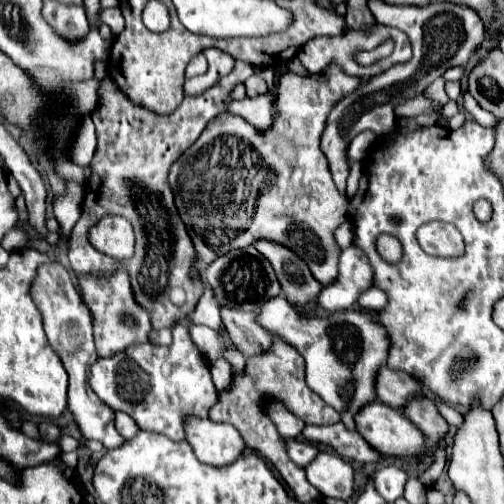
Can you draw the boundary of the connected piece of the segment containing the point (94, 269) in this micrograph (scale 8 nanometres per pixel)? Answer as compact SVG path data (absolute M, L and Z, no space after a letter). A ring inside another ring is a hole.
M236 62L236 68L232 74L220 78L212 88L208 88L206 92L202 92L198 96L190 96L190 98L186 96L182 100L182 104L176 110L172 110L172 114L152 114L152 110L144 110L142 106L132 106L132 102L128 102L128 98L120 92L116 82L110 78L106 78L98 90L100 106L92 114L92 122L96 126L96 136L98 136L98 146L96 146L96 154L90 162L92 176L90 176L88 186L86 186L82 216L80 216L78 224L74 226L70 242L68 242L70 244L70 250L68 250L70 266L76 274L76 278L82 278L82 276L104 276L104 278L108 278L116 272L114 268L124 266L124 270L130 276L134 298L144 310L148 310L154 330L172 328L176 322L182 322L184 318L188 318L188 314L194 312L198 298L202 296L202 290L204 290L202 280L190 278L190 268L194 266L196 252L194 252L192 240L188 238L188 232L186 232L186 228L178 216L178 210L174 206L174 196L172 196L172 190L168 186L168 170L170 170L172 162L176 162L184 154L184 150L196 142L196 138L202 134L206 124L216 114L224 112L224 106L228 106L228 102L232 102L234 86L238 82L244 82L252 74L254 74L254 68L250 64ZM106 214L124 216L134 226L136 252L128 262L116 262L114 264L112 258L106 258L88 242L88 230Z

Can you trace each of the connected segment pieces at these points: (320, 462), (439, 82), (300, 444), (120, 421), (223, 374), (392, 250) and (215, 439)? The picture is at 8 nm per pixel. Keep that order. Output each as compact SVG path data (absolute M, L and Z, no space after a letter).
M322 452L312 464L306 466L308 482L318 488L324 496L348 500L354 492L352 464L338 454Z
M440 76L440 78L436 78L436 82L432 82L432 84L428 86L428 90L426 90L426 96L432 98L434 102L440 102L442 106L448 102L448 96L446 96L446 92L444 92L444 84L446 84L446 80Z
M286 438L286 446L288 446L290 458L298 466L306 466L308 462L312 462L312 458L316 458L316 454L320 454L320 448L316 444L310 444L310 442L304 442L304 440Z
M116 412L116 430L118 430L126 440L130 440L130 438L136 436L138 426L136 426L136 422L132 422L132 418L130 418L128 414Z
M214 360L210 362L210 372L212 372L212 380L216 384L216 390L228 390L232 386L232 366L226 360Z
M382 234L376 241L379 254L390 263L399 262L402 258L402 246L399 240L392 235Z
M190 416L186 420L186 440L194 448L200 462L216 468L230 466L244 452L244 440L230 424L216 424Z

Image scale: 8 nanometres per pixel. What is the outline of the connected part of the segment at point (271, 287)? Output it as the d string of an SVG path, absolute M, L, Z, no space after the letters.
M248 246L242 250L230 250L228 254L220 256L216 262L208 266L202 278L212 286L216 300L230 308L254 310L254 308L260 308L264 302L268 302L270 298L280 294L280 284L276 280L276 274L270 262L254 246Z

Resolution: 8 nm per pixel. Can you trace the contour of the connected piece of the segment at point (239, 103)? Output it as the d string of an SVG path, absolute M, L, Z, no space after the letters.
M262 94L262 96L258 96L258 98L234 100L234 102L228 106L228 110L234 112L234 114L240 114L240 116L246 118L252 126L256 126L256 130L264 132L264 130L270 130L270 126L272 126L270 104L272 104L270 94Z

